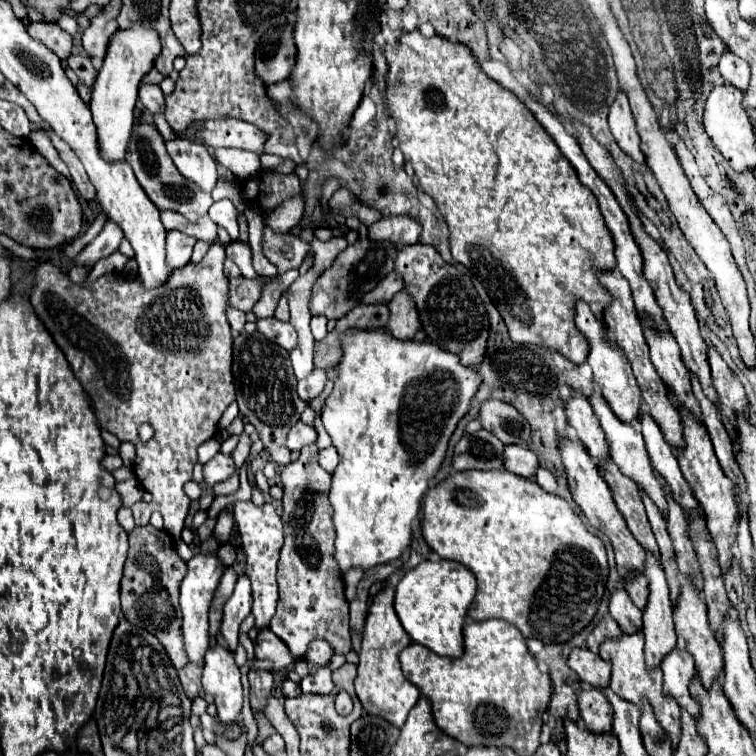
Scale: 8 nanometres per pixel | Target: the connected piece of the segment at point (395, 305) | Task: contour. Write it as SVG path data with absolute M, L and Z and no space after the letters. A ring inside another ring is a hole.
M406 289L396 293L390 301L390 321L386 325L394 337L398 339L416 339L424 341L426 333L420 323L420 315L416 311L416 301L408 295Z

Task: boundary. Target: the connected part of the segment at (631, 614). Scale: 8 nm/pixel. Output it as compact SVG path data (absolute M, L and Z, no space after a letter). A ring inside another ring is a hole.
M614 591L610 599L610 615L618 621L624 633L642 631L642 611L632 603L626 591Z

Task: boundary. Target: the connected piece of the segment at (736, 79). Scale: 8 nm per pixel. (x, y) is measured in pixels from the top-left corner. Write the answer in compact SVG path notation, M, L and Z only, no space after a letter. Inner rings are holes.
M724 51L722 59L720 59L720 73L726 79L726 83L734 85L740 91L748 89L748 81L750 81L750 69L748 63L740 57L736 57L732 51Z

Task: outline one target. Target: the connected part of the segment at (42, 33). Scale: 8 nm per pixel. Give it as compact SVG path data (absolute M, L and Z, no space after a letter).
M30 23L28 25L28 33L42 41L48 49L52 49L60 59L68 59L70 51L72 51L72 35L62 31L56 23L46 25L46 23Z

